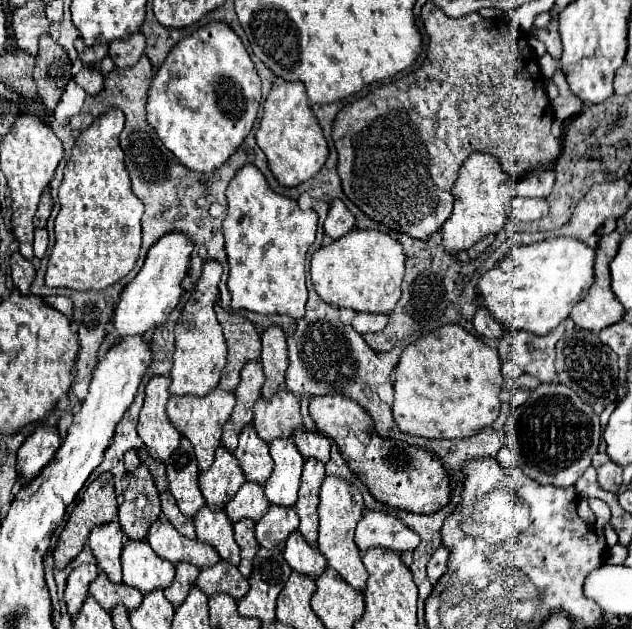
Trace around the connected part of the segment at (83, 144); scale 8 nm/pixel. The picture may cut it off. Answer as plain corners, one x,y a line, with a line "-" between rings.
112,110
80,134
72,156
64,168
64,180
58,188
60,212
54,226
54,248
50,252
44,284
50,288
106,290
124,278
136,264
140,250
140,218
144,204
130,188
124,168
124,154
118,136
124,126
124,114

